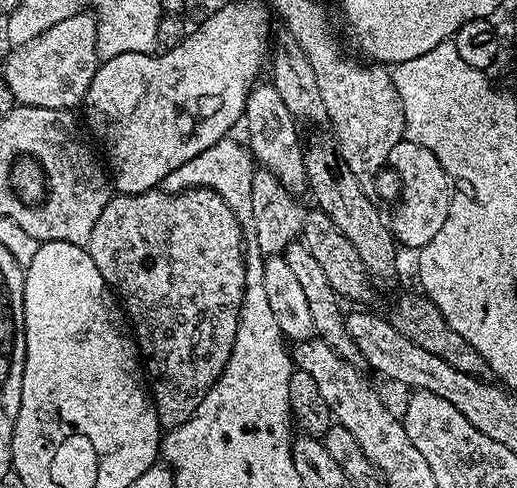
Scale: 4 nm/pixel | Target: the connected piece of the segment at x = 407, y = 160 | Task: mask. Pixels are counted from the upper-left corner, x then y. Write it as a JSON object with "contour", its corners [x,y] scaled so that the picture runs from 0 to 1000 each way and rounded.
{"contour":[[[789,289],[768,293],[764,305],[756,305],[750,340],[762,342],[776,365],[776,402],[760,424],[760,443],[754,439],[749,449],[752,469],[778,508],[818,508],[834,486],[841,486],[841,477],[849,477],[849,469],[857,469],[857,453],[865,453],[872,406],[868,359],[857,338],[849,338],[834,305]]]}

